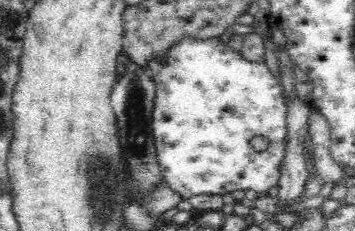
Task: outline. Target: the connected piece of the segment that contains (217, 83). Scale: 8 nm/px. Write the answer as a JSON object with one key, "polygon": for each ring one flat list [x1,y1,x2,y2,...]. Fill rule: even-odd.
{"polygon":[[219,36,211,39,199,40,197,37,183,37,179,43,167,49,159,59,150,62,148,71,151,73,156,85,156,99,154,101,153,130,155,149,157,149,157,163,162,168,164,182,175,193,178,193,183,200,189,200,195,195,223,195,232,193,239,189,253,189,257,194,271,191,277,186,277,181,282,176,282,164,286,152,288,151,288,111,282,96,282,91,275,75,269,70,267,64,253,63,247,61,242,55,233,50,227,42,221,40],[254,137,264,137,269,140,270,148,265,153,259,154,254,151,250,143]]}

